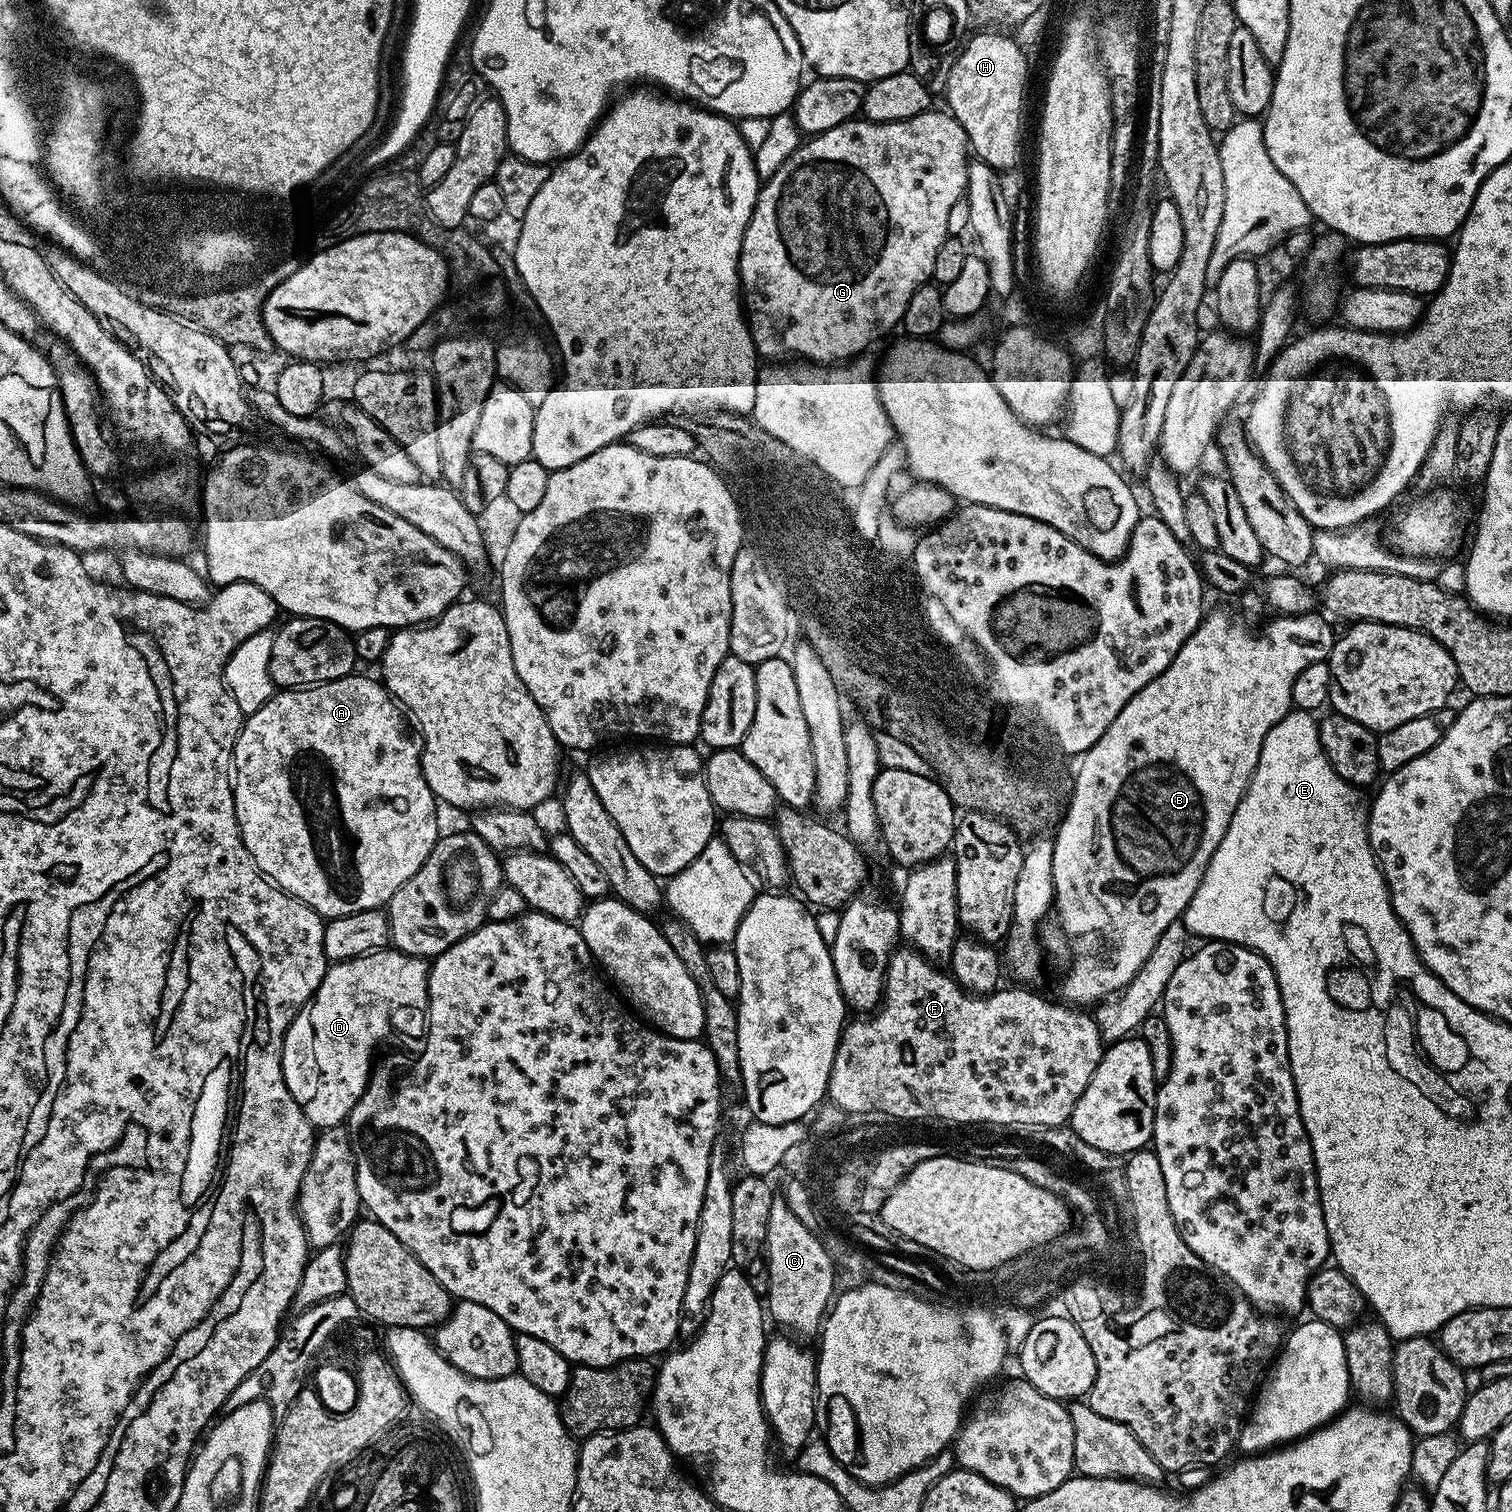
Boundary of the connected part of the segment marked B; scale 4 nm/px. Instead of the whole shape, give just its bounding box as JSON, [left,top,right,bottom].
[1052,611,1338,1006]

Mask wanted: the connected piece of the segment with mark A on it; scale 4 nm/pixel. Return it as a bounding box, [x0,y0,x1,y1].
[232,674,442,918]

